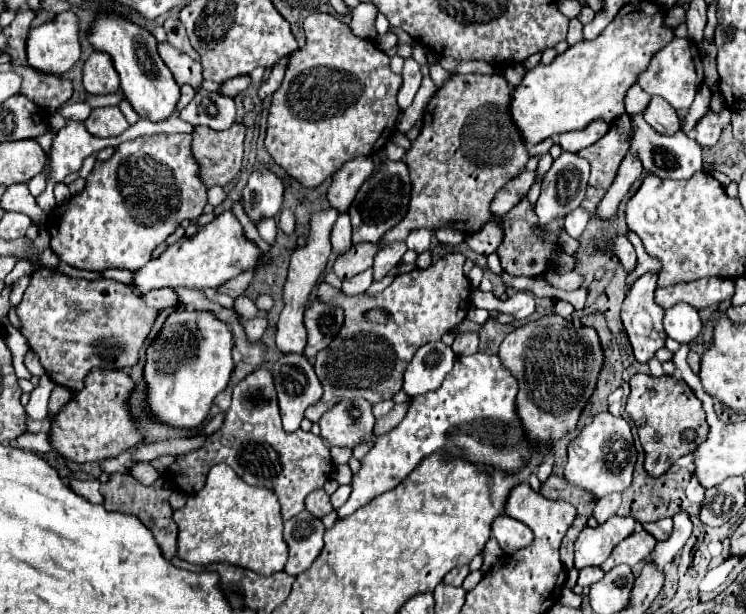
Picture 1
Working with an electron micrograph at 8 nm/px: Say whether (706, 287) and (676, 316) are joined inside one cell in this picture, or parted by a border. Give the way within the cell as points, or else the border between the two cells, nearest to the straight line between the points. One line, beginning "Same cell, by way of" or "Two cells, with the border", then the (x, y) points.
Two cells, with the border (665, 311), (669, 310), (674, 304), (678, 304), (678, 302), (688, 303), (699, 311)

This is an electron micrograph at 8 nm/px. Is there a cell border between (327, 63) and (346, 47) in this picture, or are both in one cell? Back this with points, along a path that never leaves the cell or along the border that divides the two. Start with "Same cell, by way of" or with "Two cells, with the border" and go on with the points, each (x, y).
Same cell, by way of (340, 57)

